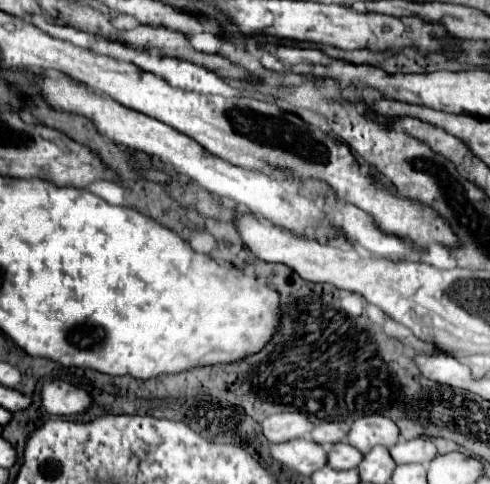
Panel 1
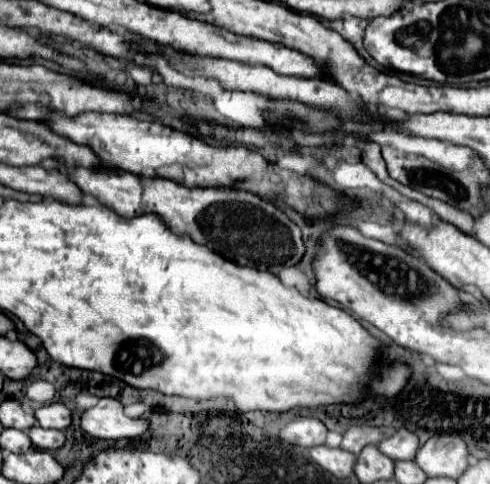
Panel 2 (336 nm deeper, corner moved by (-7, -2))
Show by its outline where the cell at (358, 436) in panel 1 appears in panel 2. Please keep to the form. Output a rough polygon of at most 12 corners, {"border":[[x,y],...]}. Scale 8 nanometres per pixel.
{"border":[[398,429],[378,449],[394,461],[412,461],[418,437]]}

